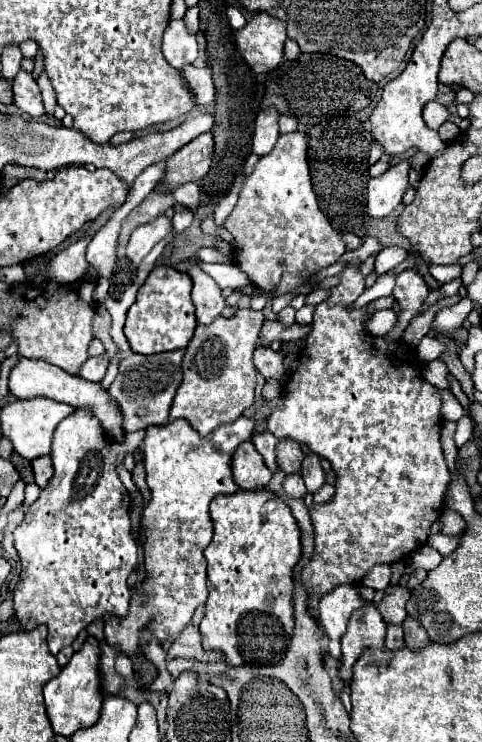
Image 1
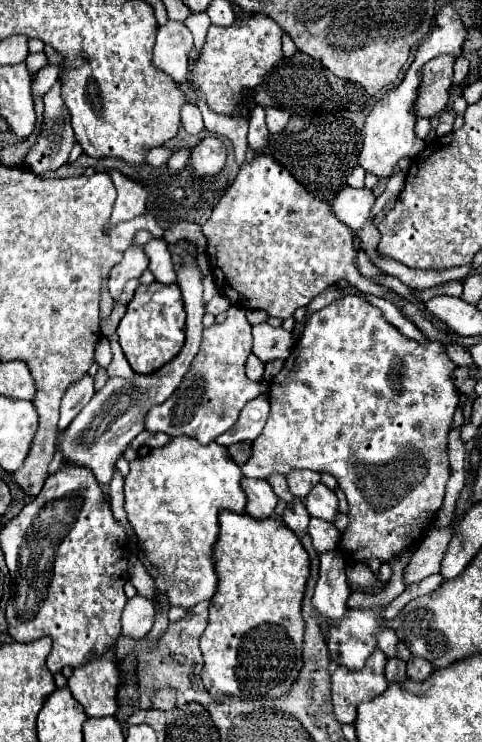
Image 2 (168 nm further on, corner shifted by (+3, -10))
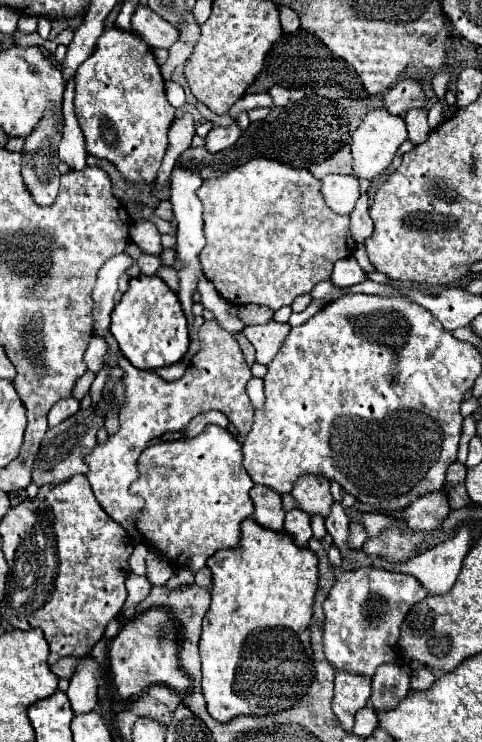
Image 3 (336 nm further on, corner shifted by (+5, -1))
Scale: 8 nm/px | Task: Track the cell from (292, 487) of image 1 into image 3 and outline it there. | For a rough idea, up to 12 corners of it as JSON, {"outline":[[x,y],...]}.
{"outline":[[293,509],[285,515],[285,533],[299,547],[311,539],[307,513]]}

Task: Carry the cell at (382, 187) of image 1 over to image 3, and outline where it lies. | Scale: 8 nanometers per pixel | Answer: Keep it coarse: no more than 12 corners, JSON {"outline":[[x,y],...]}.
{"outline":[[327,175],[321,195],[329,209],[349,215],[359,199],[353,175]]}

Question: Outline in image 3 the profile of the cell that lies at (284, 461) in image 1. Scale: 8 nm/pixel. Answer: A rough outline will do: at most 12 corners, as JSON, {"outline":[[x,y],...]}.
{"outline":[[305,475],[291,495],[309,515],[327,517],[333,505],[331,483]]}

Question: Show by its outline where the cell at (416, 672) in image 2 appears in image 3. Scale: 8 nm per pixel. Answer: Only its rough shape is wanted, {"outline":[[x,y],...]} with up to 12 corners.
{"outline":[[415,669],[413,691],[427,691],[435,677],[429,669]]}

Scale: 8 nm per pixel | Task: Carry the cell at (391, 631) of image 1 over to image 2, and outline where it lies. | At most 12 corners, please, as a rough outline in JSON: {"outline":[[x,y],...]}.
{"outline":[[389,658],[387,682],[405,680],[405,662]]}

